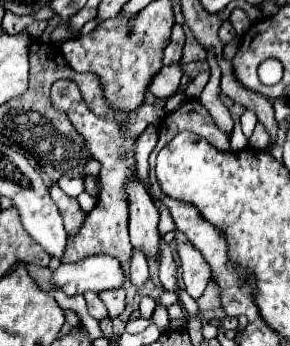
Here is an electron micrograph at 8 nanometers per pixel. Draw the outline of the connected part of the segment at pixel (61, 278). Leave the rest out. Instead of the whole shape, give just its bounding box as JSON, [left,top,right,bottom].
[51,254,125,296]

